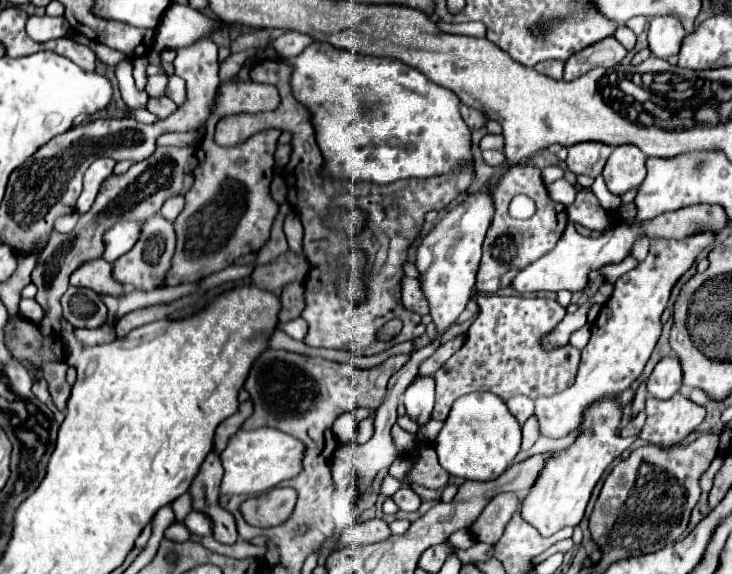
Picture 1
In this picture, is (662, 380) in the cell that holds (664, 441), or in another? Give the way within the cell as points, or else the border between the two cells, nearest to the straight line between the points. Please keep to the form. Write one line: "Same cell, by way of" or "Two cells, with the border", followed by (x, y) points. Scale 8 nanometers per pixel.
Two cells, with the border (648, 397), (661, 400), (671, 399), (679, 390), (682, 390)

